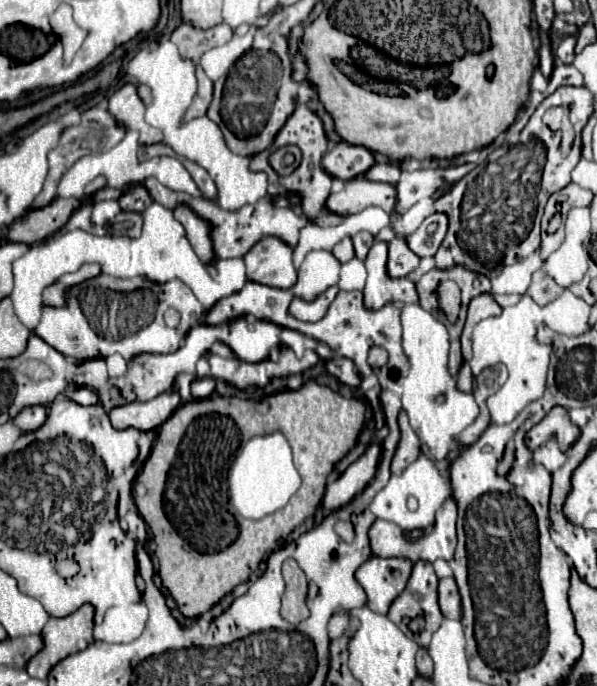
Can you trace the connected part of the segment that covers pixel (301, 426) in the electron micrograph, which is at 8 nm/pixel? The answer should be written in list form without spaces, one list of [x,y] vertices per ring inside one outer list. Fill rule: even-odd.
[[[306,380],[298,390],[282,390],[282,392],[278,392],[278,394],[266,396],[266,398],[260,400],[260,402],[256,402],[256,400],[244,400],[244,398],[238,398],[238,396],[232,396],[232,398],[230,398],[230,396],[210,396],[210,398],[206,398],[206,400],[192,400],[192,402],[182,404],[182,406],[158,428],[158,438],[156,438],[156,444],[152,446],[150,458],[146,460],[146,464],[142,466],[140,476],[136,478],[136,482],[138,482],[146,492],[144,492],[144,494],[134,494],[134,502],[136,502],[138,512],[142,514],[144,522],[148,524],[148,528],[150,528],[150,532],[152,532],[156,544],[158,544],[158,546],[156,546],[156,558],[158,558],[158,562],[160,562],[158,574],[160,574],[160,578],[162,578],[162,586],[168,588],[168,592],[172,594],[172,598],[176,600],[176,604],[178,604],[178,608],[180,608],[180,612],[182,612],[184,616],[190,618],[190,616],[200,616],[200,614],[204,614],[204,612],[210,610],[216,602],[220,602],[226,594],[230,594],[230,592],[234,590],[234,586],[246,582],[246,580],[250,578],[250,574],[258,568],[258,564],[262,562],[262,558],[268,556],[270,552],[274,552],[274,550],[278,548],[282,536],[288,536],[296,526],[300,526],[308,516],[314,514],[314,510],[318,508],[318,504],[320,504],[320,500],[322,500],[322,494],[324,494],[324,488],[326,488],[326,478],[328,478],[328,474],[332,472],[334,464],[336,464],[340,458],[344,458],[348,450],[354,448],[356,436],[358,436],[358,432],[362,430],[364,410],[366,410],[366,408],[364,408],[364,404],[362,404],[360,400],[356,400],[356,398],[344,398],[340,392],[334,392],[334,390],[330,390],[328,386],[318,384],[316,380]],[[270,430],[280,430],[280,432],[286,436],[286,440],[290,442],[292,452],[294,452],[294,464],[296,464],[296,468],[298,468],[298,472],[300,472],[300,476],[302,476],[302,486],[298,488],[298,492],[290,498],[290,502],[288,502],[282,510],[278,510],[278,512],[274,512],[274,514],[270,514],[270,516],[266,516],[266,518],[262,518],[262,520],[240,518],[240,516],[236,516],[234,510],[230,510],[230,502],[228,502],[228,470],[230,470],[230,466],[232,466],[232,462],[234,462],[234,458],[236,458],[236,452],[238,452],[240,446],[244,444],[244,440],[248,440],[252,434],[270,432]]]

